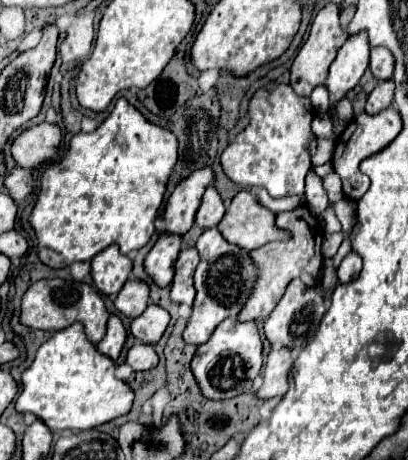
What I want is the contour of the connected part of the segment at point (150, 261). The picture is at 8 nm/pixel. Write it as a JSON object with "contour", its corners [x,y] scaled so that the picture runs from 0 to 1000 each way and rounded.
{"contour":[[[390,511],[385,528],[355,559],[355,589],[380,620],[409,624],[424,611],[439,546],[444,546],[439,511]]]}

